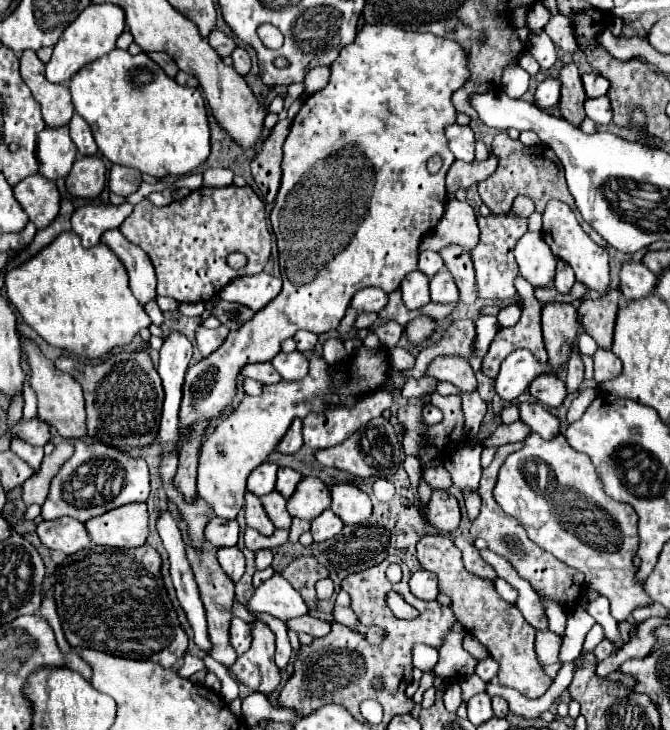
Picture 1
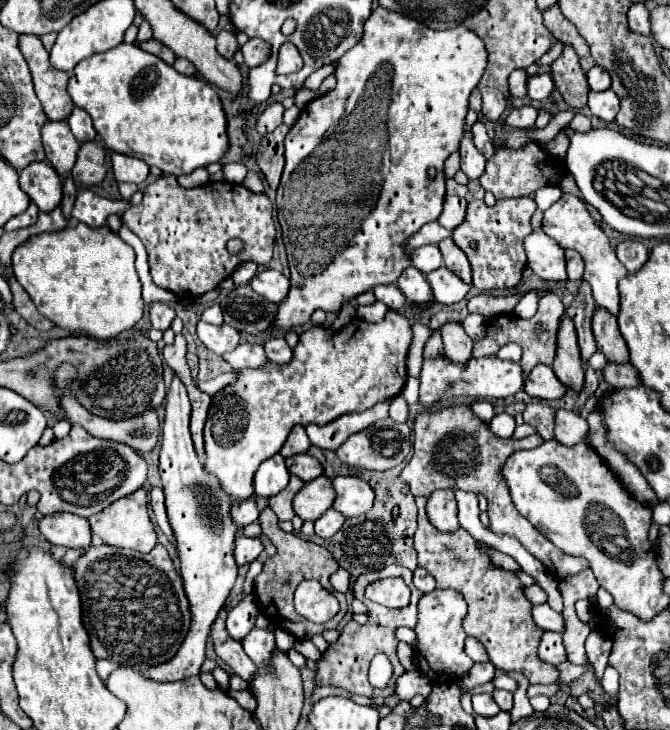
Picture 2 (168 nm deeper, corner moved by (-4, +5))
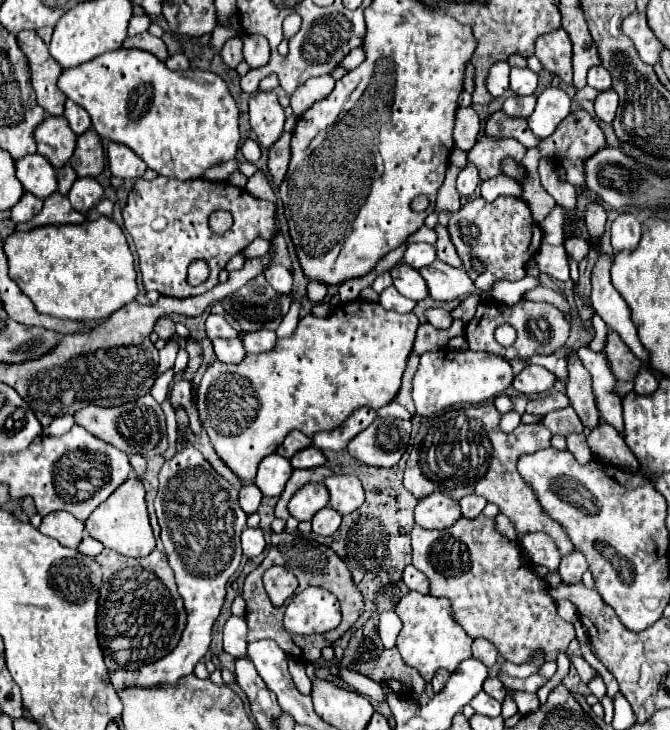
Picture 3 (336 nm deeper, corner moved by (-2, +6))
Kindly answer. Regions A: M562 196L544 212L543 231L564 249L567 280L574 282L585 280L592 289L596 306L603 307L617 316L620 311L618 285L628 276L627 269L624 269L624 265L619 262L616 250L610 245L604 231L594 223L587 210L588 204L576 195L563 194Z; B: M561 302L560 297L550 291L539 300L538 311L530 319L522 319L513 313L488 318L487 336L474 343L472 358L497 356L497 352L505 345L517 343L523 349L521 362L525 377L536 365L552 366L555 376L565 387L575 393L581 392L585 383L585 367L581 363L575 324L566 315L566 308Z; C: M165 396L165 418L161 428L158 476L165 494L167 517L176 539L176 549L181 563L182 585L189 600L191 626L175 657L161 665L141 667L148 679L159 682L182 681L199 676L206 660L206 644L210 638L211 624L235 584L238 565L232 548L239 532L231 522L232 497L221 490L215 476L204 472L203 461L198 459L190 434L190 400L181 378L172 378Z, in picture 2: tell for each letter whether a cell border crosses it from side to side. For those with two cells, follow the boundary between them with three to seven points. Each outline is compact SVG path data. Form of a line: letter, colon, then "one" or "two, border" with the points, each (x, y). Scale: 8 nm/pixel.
A: two, border (564, 250), (571, 249), (582, 259), (582, 279)
B: two, border (565, 313), (558, 322), (555, 342), (556, 349), (552, 365)
C: one

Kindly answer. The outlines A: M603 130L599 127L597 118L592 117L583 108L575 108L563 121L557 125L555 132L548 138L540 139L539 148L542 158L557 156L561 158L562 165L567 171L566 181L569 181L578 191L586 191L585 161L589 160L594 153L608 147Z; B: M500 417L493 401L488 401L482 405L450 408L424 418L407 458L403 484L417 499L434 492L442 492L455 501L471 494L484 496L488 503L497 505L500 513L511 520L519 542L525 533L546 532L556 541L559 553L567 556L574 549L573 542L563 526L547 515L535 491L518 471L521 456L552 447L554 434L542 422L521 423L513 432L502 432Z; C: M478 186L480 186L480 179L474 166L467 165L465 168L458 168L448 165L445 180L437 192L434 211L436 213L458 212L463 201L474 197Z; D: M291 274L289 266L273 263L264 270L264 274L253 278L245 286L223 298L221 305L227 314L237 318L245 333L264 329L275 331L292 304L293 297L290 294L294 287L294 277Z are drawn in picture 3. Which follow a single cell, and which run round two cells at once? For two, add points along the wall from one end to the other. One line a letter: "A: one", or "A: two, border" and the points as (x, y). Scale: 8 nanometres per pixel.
A: one
B: one
C: two, border (463, 168), (455, 178), (455, 188), (462, 201)
D: two, border (264, 274), (265, 279), (273, 288), (289, 294)

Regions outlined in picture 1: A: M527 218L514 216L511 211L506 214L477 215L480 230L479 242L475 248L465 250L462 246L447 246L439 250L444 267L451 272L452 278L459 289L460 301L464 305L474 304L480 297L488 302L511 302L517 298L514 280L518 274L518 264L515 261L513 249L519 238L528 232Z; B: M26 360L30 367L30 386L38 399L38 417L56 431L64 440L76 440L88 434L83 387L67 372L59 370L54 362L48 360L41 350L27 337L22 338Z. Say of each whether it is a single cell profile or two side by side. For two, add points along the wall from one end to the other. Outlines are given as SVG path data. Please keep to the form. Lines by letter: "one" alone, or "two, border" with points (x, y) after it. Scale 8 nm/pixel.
A: two, border (468, 251), (473, 266), (478, 296)
B: one

